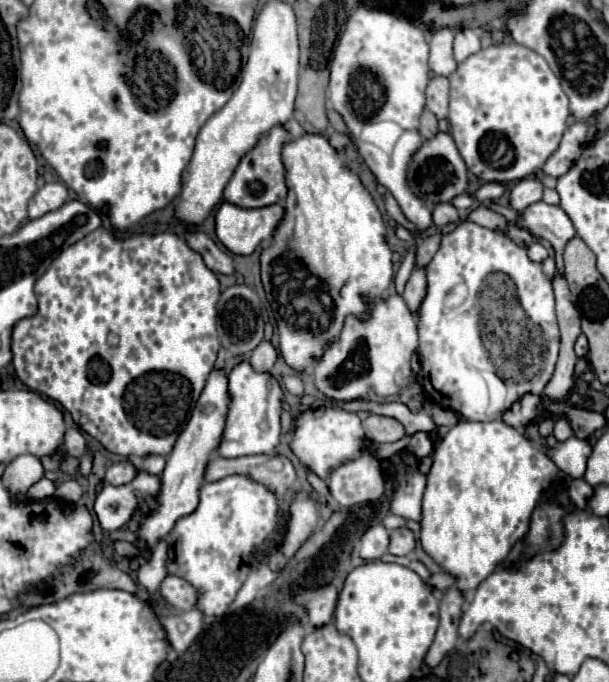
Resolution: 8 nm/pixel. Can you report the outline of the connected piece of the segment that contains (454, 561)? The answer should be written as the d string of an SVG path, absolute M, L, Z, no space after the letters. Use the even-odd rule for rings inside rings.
M461 419L453 425L437 443L433 451L433 465L427 475L427 487L423 495L423 519L421 519L421 545L435 563L445 567L451 575L457 575L457 587L461 591L475 589L485 577L489 577L499 561L503 561L513 545L527 535L531 515L543 495L551 489L557 465L545 451L533 447L533 443L515 427L509 427L503 419L491 423L477 423Z

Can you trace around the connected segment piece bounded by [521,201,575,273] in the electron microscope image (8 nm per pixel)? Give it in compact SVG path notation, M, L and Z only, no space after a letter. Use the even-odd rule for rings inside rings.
M539 201L529 205L525 213L521 213L521 221L531 235L551 243L555 251L556 268L564 273L563 249L569 239L575 237L575 227L569 215L557 205L547 205L545 201Z

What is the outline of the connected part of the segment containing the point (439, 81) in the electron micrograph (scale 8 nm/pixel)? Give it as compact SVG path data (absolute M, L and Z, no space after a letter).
M433 77L427 91L427 109L437 119L447 119L447 103L449 103L449 79Z

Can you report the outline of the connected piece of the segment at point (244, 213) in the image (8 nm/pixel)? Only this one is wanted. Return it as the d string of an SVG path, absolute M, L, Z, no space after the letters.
M223 201L215 213L217 239L235 255L251 255L263 239L271 239L281 221L283 207L269 205L261 209L231 207Z

